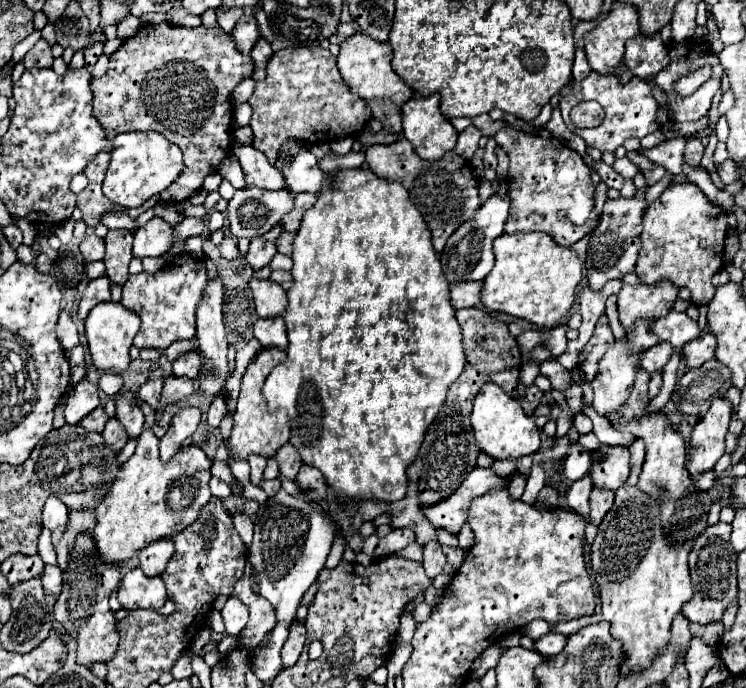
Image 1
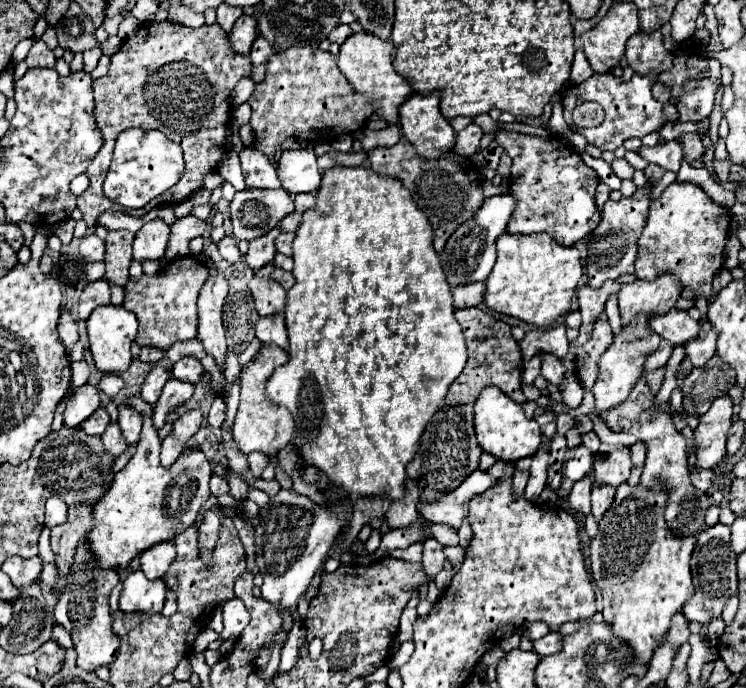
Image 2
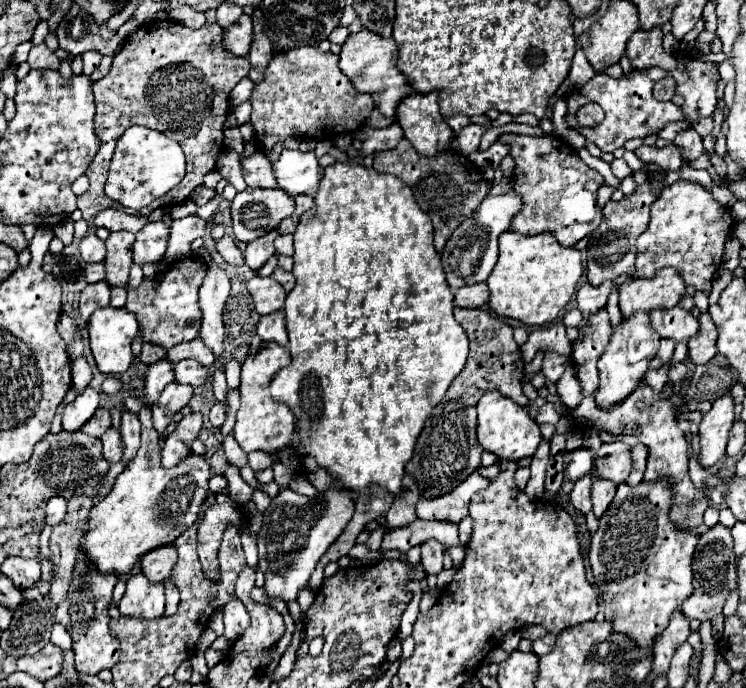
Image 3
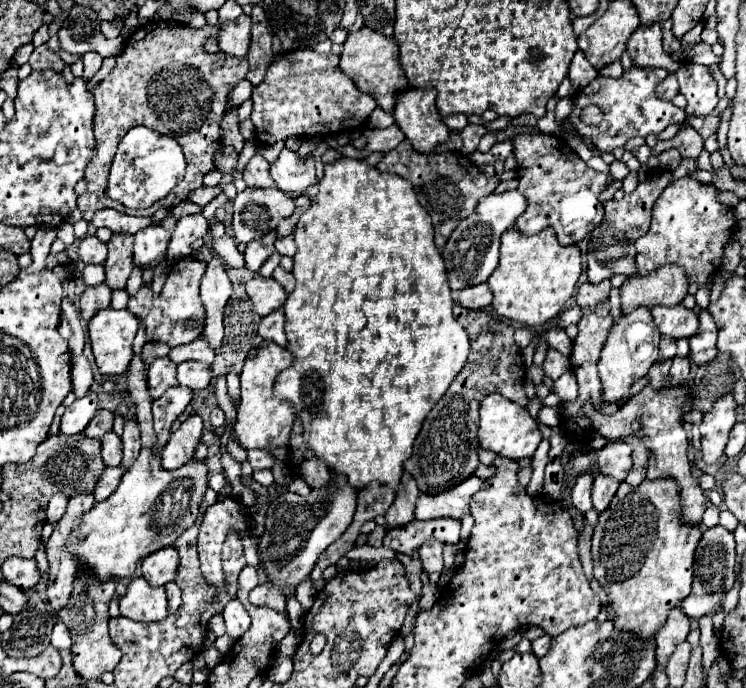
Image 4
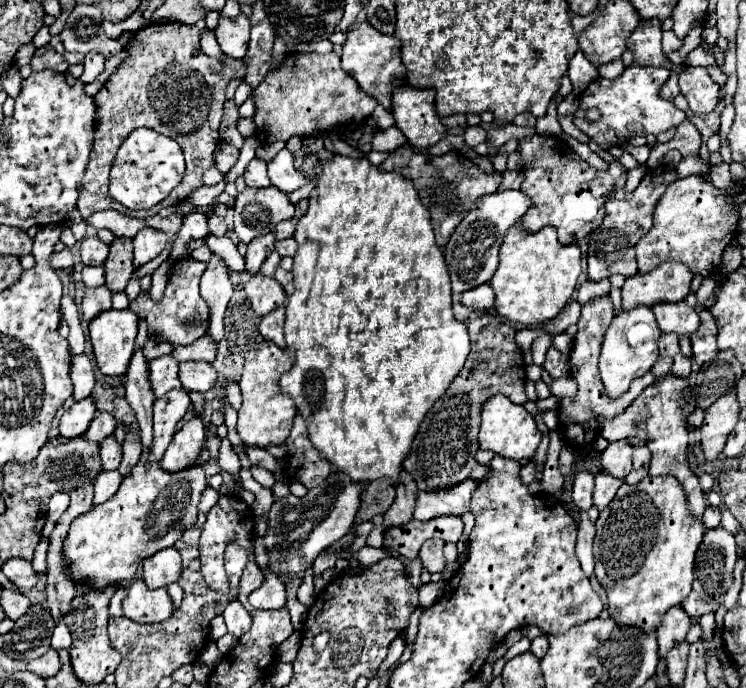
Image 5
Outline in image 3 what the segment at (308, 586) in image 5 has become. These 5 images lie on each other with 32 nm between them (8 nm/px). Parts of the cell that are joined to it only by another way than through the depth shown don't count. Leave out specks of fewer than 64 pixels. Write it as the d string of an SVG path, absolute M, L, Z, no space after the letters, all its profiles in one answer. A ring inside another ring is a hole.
M307 583L299 592L297 602L300 604L300 608L303 613L306 613L315 598L314 591L309 583Z

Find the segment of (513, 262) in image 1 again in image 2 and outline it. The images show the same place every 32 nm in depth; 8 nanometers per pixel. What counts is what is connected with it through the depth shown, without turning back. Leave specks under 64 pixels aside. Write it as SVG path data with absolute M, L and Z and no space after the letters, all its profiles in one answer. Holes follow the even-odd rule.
M508 234L496 242L498 260L486 280L484 304L498 312L540 328L560 322L570 308L578 280L582 278L580 252L564 248L548 234Z

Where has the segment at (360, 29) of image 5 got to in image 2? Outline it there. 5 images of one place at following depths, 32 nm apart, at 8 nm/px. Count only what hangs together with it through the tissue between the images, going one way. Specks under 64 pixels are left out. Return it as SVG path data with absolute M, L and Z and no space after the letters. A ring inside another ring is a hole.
M358 32L348 36L348 40L340 46L338 54L338 68L348 78L348 82L354 86L356 92L368 96L376 108L376 114L386 120L390 126L398 124L398 108L406 98L412 96L412 88L406 84L406 80L394 72L392 60L396 56L396 48L392 40L380 40L378 36L372 36L370 32Z

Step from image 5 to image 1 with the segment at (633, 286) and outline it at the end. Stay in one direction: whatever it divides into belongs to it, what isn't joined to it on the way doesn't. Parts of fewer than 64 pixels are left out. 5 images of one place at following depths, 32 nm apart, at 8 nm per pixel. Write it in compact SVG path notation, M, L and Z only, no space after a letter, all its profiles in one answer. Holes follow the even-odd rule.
M658 280L656 284L634 284L618 292L620 324L630 330L636 320L652 322L666 316L678 298L678 288L670 280Z

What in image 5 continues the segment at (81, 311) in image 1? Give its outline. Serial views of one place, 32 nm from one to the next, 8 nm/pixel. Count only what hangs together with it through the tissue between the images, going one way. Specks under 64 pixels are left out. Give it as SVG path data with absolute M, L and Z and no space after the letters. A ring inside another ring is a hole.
M106 286L88 288L86 294L84 294L84 300L82 300L82 318L84 318L86 322L90 322L90 320L94 320L100 312L110 310L110 308L112 308L110 296L112 296L112 292L110 292Z

